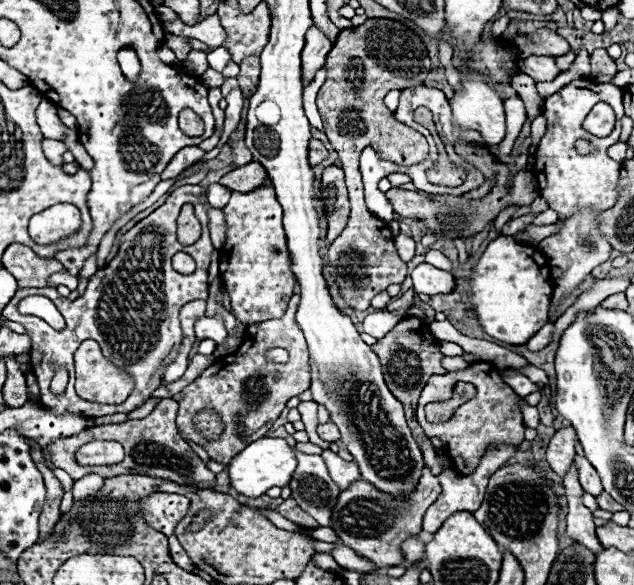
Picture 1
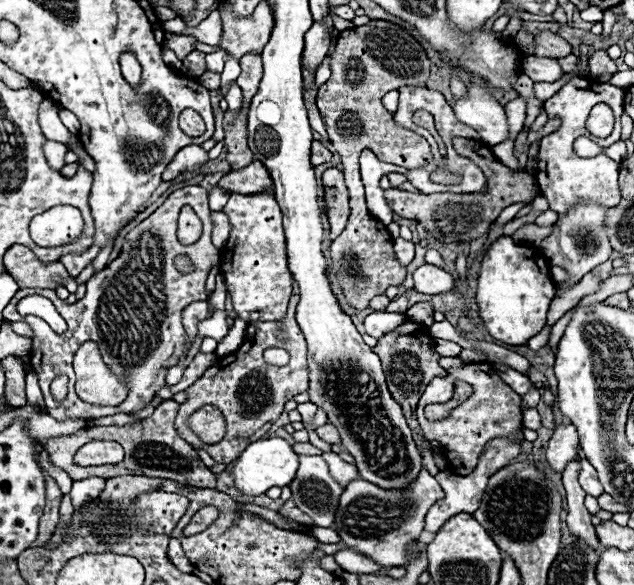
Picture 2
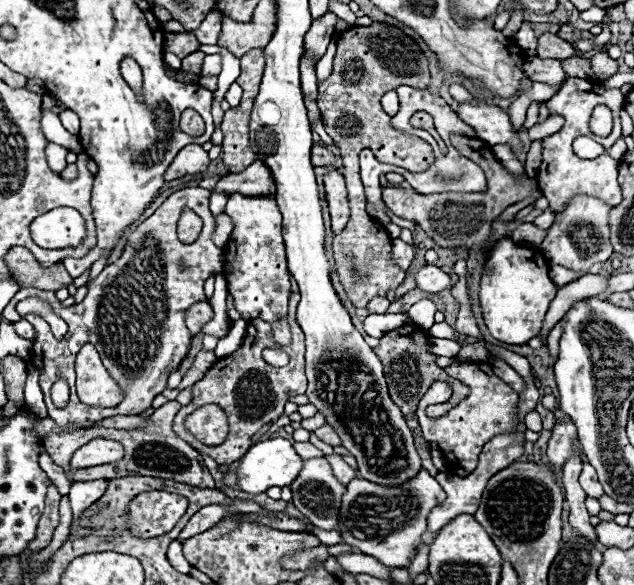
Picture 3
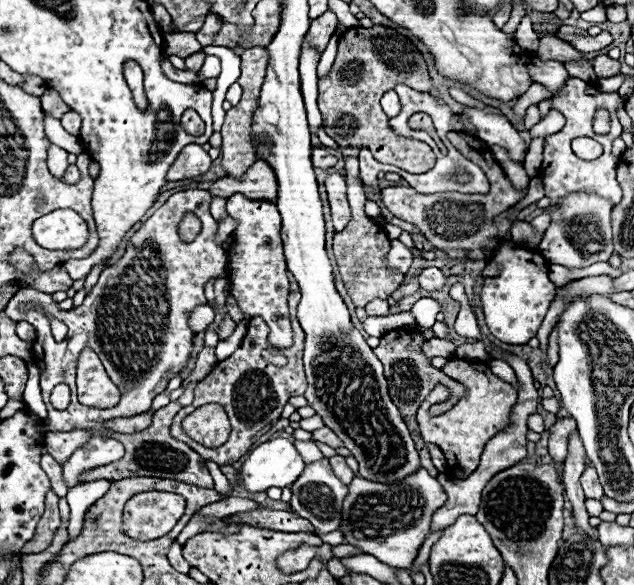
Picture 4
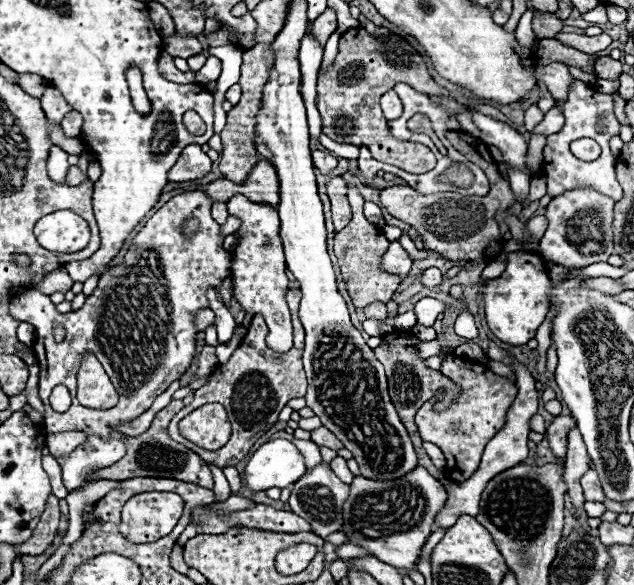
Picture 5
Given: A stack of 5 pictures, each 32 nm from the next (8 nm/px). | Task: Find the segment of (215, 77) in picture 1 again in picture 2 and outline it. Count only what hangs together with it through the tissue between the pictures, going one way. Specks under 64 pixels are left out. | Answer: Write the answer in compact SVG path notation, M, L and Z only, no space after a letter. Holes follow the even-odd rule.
M205 72L198 78L198 82L208 90L217 90L221 83L220 74Z

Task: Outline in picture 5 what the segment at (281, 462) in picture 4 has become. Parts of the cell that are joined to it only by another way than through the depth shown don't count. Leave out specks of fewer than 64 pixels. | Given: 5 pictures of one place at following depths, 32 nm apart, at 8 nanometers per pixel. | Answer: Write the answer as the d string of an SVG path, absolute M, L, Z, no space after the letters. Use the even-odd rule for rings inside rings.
M278 438L262 444L246 464L244 480L252 490L288 488L306 472L302 452L288 440Z

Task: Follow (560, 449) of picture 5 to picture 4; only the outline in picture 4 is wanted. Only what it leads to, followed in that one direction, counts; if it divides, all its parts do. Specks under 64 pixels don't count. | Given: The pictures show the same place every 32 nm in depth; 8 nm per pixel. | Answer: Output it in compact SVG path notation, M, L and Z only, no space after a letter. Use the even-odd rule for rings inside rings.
M558 418L550 432L550 442L548 442L548 452L554 458L556 464L562 464L566 454L568 454L568 438L572 434L572 430L576 430L576 424L572 418Z

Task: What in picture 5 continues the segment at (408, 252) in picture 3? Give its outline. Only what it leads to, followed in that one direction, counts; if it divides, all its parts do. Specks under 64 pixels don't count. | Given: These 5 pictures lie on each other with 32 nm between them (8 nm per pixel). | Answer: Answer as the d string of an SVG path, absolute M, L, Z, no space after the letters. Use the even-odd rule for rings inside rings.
M390 242L388 252L382 256L380 270L388 272L388 274L396 274L396 276L400 276L400 280L406 280L410 268L412 268L412 260L408 258L408 254L400 246L400 242Z

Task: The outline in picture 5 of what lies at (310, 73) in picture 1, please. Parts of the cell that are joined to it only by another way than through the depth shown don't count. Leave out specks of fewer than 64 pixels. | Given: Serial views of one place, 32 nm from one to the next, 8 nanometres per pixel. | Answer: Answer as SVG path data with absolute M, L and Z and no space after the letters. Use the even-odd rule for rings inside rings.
M326 8L316 22L312 22L312 34L318 42L326 44L330 34L336 30L336 12L332 8Z

